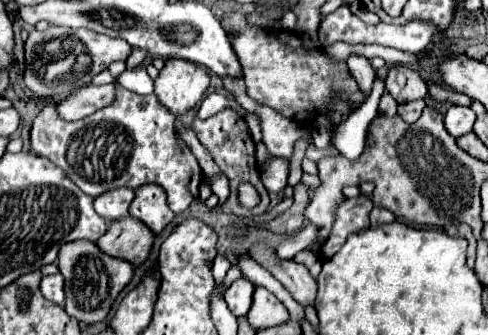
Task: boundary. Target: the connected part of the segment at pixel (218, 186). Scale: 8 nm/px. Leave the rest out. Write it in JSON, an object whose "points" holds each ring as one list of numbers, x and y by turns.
{"points":[[222,174,222,176,214,176,214,178,206,178,212,186,212,192,218,196,218,208,228,200,230,196,230,188,228,188,228,178]]}

